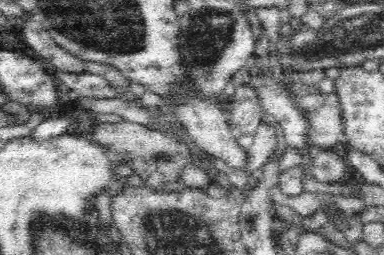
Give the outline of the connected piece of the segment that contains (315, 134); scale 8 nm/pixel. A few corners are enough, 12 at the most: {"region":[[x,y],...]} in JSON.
{"region":[[334,93],[306,113],[306,141],[315,152],[345,144]]}

